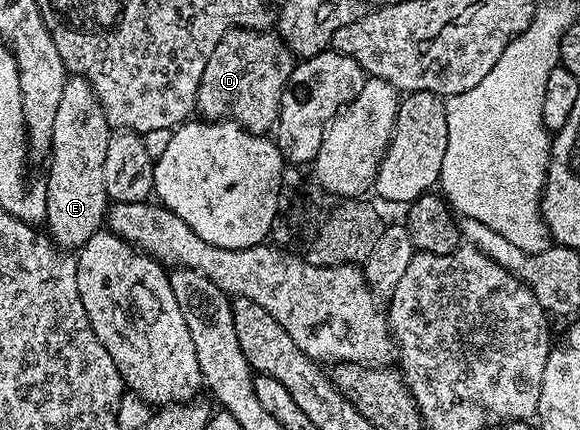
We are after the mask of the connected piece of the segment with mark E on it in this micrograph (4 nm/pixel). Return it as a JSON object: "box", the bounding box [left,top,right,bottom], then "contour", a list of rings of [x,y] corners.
{"box":[44,76,111,251],"contour":[[[67,76],[66,82],[62,87],[60,95],[60,107],[56,110],[56,119],[52,119],[52,147],[50,148],[50,156],[48,164],[50,170],[46,173],[46,185],[44,184],[44,192],[46,195],[46,220],[44,222],[45,232],[48,234],[51,241],[63,251],[77,251],[81,249],[84,243],[88,243],[88,239],[96,232],[103,228],[106,214],[108,212],[108,198],[106,188],[104,187],[104,155],[108,155],[108,139],[111,135],[110,124],[106,121],[104,111],[100,107],[100,103],[96,99],[96,95],[92,91],[92,87],[83,77]]]}

